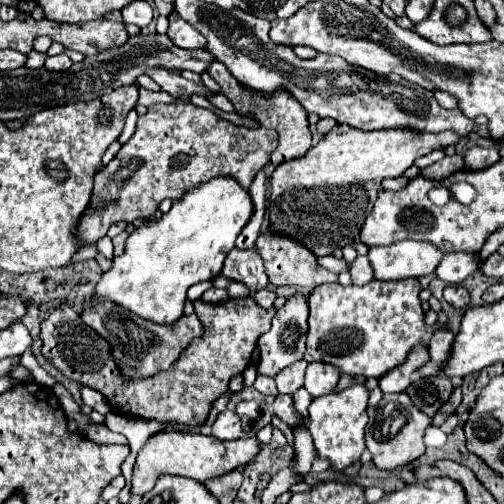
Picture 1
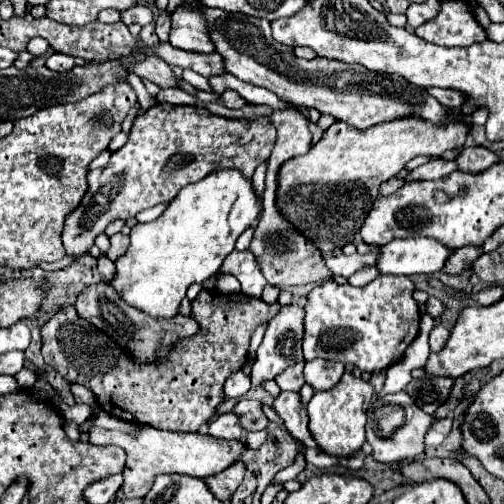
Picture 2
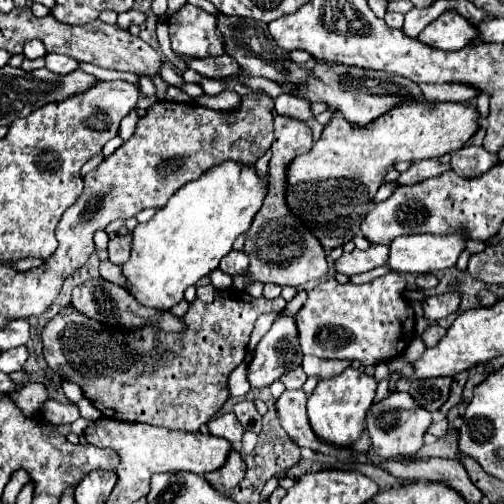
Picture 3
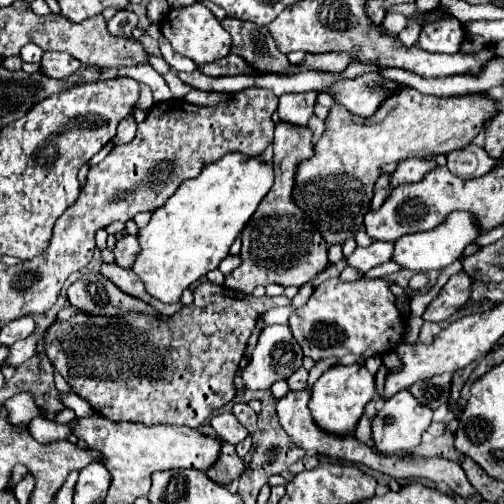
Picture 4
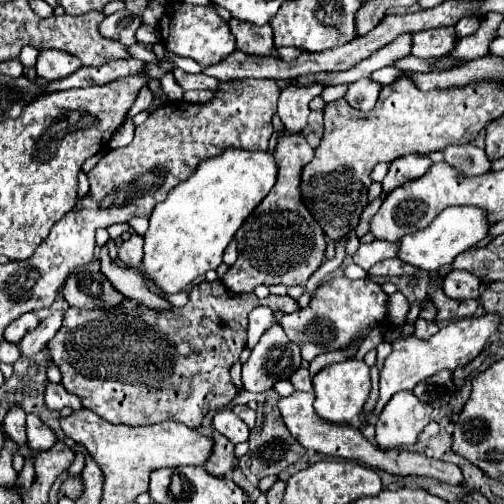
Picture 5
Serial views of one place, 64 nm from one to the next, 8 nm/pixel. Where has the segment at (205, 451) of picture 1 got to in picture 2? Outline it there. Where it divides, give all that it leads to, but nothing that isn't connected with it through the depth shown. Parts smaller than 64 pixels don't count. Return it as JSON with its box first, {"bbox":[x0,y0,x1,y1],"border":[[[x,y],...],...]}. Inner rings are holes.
{"bbox":[90,426,248,498],"border":[[[146,426],[138,432],[138,436],[130,436],[116,430],[90,428],[92,444],[114,444],[126,450],[126,468],[124,468],[124,484],[118,490],[116,498],[144,498],[158,474],[186,474],[194,478],[208,478],[218,472],[224,472],[234,462],[242,460],[242,454],[248,450],[242,440],[220,440],[214,436],[204,436],[200,432],[168,432]]]}

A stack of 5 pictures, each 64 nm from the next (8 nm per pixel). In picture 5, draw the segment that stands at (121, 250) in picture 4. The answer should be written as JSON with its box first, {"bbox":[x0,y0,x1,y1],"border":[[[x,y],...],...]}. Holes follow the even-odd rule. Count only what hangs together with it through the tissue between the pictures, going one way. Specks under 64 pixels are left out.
{"bbox":[118,234,144,268],"border":[[[132,234],[132,236],[130,236],[128,240],[124,240],[122,246],[118,248],[118,260],[122,260],[122,262],[124,262],[126,266],[130,266],[130,268],[138,266],[140,260],[142,260],[142,244],[144,244],[142,236]]]}

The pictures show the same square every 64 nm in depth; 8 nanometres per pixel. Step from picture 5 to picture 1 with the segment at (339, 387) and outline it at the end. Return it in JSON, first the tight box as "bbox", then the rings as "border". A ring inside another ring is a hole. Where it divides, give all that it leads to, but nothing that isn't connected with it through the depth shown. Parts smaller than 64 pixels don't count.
{"bbox":[308,384,368,472],"border":[[[364,384],[350,386],[342,392],[332,392],[320,398],[314,398],[310,404],[310,420],[308,432],[314,438],[314,448],[318,458],[326,458],[336,472],[344,472],[348,466],[360,462],[364,454],[364,428],[368,424],[368,390]]]}

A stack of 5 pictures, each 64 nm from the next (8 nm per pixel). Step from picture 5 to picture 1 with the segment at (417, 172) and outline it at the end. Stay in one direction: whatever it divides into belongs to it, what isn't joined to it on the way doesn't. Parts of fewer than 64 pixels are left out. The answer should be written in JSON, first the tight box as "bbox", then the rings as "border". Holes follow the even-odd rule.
{"bbox":[422,154,464,180],"border":[[[454,154],[454,156],[446,156],[446,158],[434,162],[432,166],[424,168],[422,174],[426,178],[430,178],[430,180],[444,180],[450,174],[460,172],[460,170],[464,170],[464,158],[460,154]]]}

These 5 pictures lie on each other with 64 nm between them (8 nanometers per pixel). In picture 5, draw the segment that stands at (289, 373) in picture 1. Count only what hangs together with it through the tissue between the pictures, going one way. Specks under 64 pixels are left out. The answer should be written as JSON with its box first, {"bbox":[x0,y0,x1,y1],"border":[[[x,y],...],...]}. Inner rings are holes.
{"bbox":[290,368,312,392],"border":[[[306,368],[296,370],[296,374],[290,378],[290,382],[292,382],[294,390],[306,390],[306,392],[312,390],[312,378],[310,378],[310,374],[308,374]]]}

